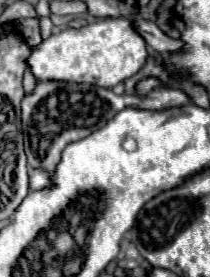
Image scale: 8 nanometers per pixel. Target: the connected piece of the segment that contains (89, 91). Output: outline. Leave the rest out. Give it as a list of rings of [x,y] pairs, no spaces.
[[[44,81],[36,83],[32,95],[26,95],[22,101],[22,135],[24,135],[24,151],[28,157],[30,169],[52,171],[58,165],[58,159],[66,145],[88,137],[90,133],[102,129],[106,121],[110,121],[116,113],[126,107],[148,109],[148,111],[164,111],[172,107],[180,107],[190,103],[182,91],[158,87],[146,95],[116,95],[112,89],[102,89],[96,85],[84,83],[62,83],[62,81]]]

